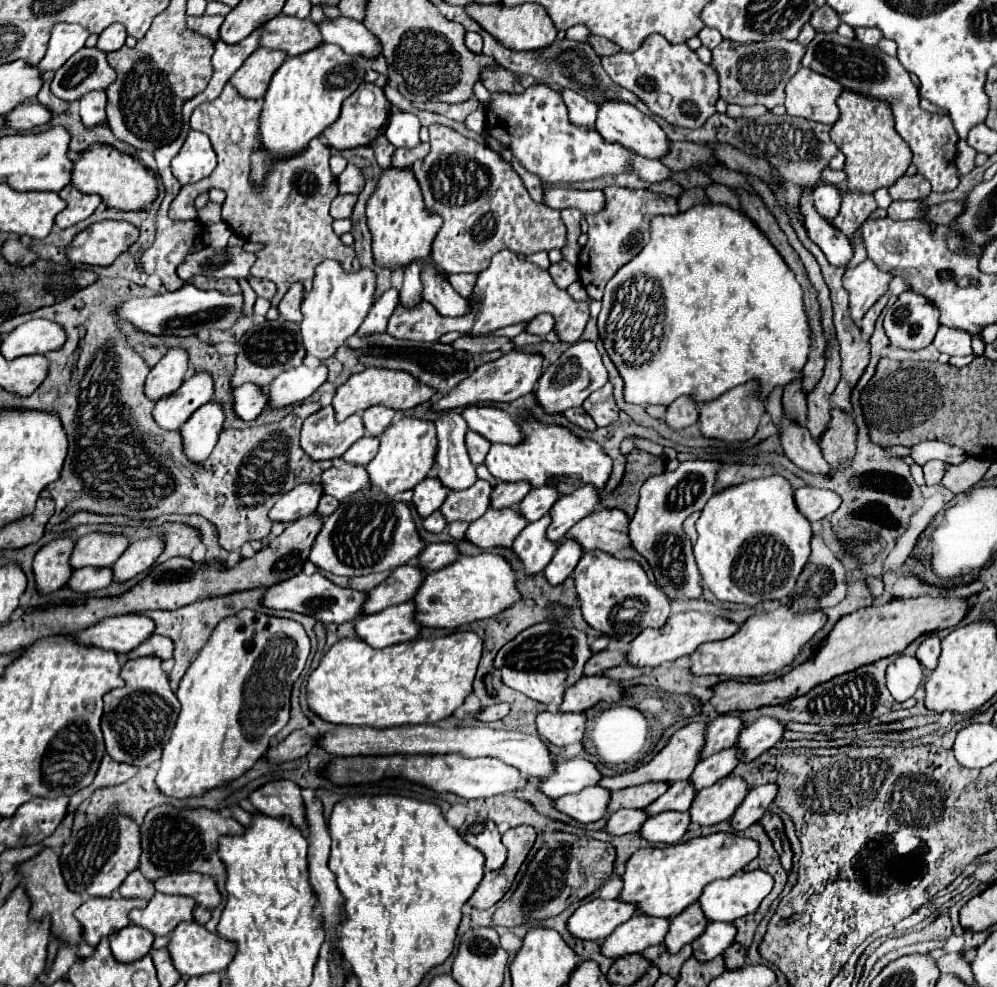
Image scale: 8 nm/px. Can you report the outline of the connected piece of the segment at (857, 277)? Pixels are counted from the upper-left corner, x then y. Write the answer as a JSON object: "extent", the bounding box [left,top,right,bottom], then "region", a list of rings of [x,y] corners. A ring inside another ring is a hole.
{"extent":[844,259,892,323],"region":[[[870,259],[862,261],[856,269],[846,269],[844,289],[850,295],[850,315],[856,323],[888,291],[890,281],[892,275],[880,271]]]}

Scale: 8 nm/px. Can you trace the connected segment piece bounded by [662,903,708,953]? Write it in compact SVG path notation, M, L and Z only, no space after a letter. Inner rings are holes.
M692 903L690 907L686 907L686 911L682 911L680 915L670 919L670 927L668 927L668 933L662 941L662 945L670 953L676 953L680 947L690 943L690 939L700 937L704 933L706 925L708 925L708 921L702 915L700 905Z

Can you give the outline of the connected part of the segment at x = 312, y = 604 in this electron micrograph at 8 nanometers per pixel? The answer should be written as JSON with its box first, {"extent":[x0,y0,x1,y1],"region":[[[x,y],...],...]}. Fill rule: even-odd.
{"extent":[262,573,366,623],"region":[[[298,573],[282,583],[270,585],[264,591],[262,597],[262,605],[268,609],[288,609],[294,613],[302,613],[302,615],[310,615],[322,623],[346,623],[346,621],[354,621],[360,615],[362,603],[366,599],[366,593],[360,591],[352,591],[352,589],[342,589],[338,585],[334,585],[332,581],[328,581],[324,575],[314,573],[314,575],[304,575]]]}

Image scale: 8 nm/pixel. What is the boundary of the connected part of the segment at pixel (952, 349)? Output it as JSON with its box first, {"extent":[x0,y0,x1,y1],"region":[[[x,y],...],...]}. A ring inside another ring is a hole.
{"extent":[932,327,972,355],"region":[[[940,327],[932,345],[946,355],[972,355],[972,347],[970,347],[970,335],[966,331],[958,331],[958,329],[950,329],[950,327]]]}

